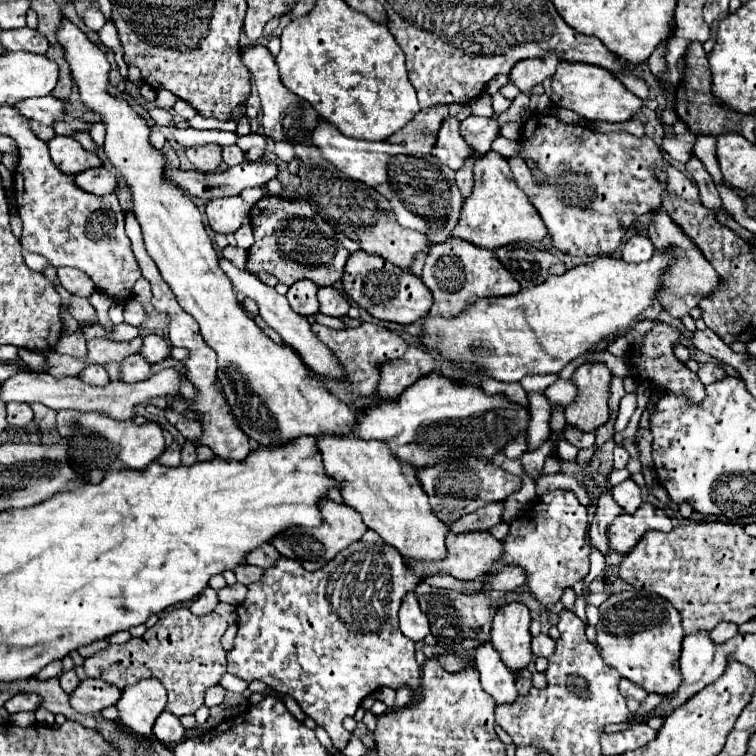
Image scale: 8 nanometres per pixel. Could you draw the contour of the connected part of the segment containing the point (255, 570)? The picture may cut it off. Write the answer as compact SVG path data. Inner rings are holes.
M236 565L234 573L236 573L238 583L248 585L248 583L254 583L256 579L262 579L264 571L260 567L252 567L252 565Z

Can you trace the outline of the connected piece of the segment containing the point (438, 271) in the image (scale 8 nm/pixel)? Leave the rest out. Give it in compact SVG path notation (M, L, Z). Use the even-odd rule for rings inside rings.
M450 237L446 243L438 243L428 249L426 265L422 269L422 281L434 295L434 305L430 313L440 317L458 315L462 307L468 307L482 297L504 297L520 291L520 285L502 267L494 251L476 247L458 237Z

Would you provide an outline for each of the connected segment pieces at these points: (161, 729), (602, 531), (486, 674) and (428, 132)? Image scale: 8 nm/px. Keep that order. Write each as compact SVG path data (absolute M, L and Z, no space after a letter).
M164 709L160 713L160 717L156 719L152 733L160 743L174 745L184 737L184 727L182 727L182 723L180 723L180 719L176 715L172 715L168 709Z
M610 491L600 495L598 499L598 505L596 505L596 513L592 517L592 523L590 523L590 529L588 529L588 535L590 535L590 543L606 557L610 553L610 545L608 545L608 535L606 535L606 529L610 527L610 523L614 521L614 517L618 517L622 511L620 507L616 507Z
M490 641L476 649L474 667L480 671L484 691L490 693L498 705L512 703L518 697L514 687L514 675L506 669L506 665L502 663L498 651L492 647Z
M448 105L430 107L428 111L420 111L412 117L410 123L406 123L400 131L390 135L388 143L400 143L408 147L414 155L428 155L430 149L436 145L438 131L442 127L442 121L448 117Z

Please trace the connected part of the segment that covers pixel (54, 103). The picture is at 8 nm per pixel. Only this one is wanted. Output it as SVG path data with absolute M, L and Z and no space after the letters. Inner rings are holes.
M48 95L48 97L40 97L40 99L26 99L20 103L14 103L14 107L32 121L44 123L44 125L52 125L54 123L54 115L62 115L66 103Z

